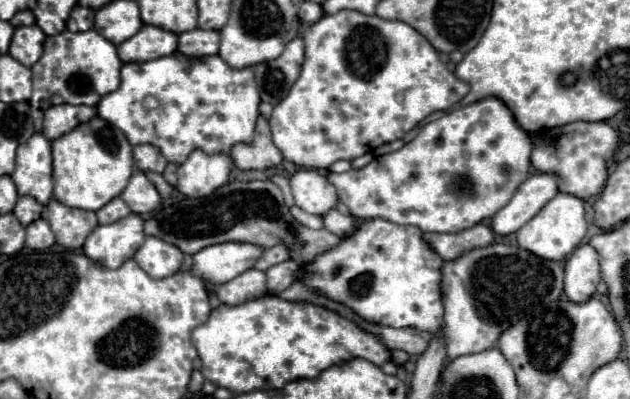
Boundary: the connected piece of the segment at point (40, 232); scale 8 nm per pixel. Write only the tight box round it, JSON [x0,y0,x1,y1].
[26,219,54,251]

